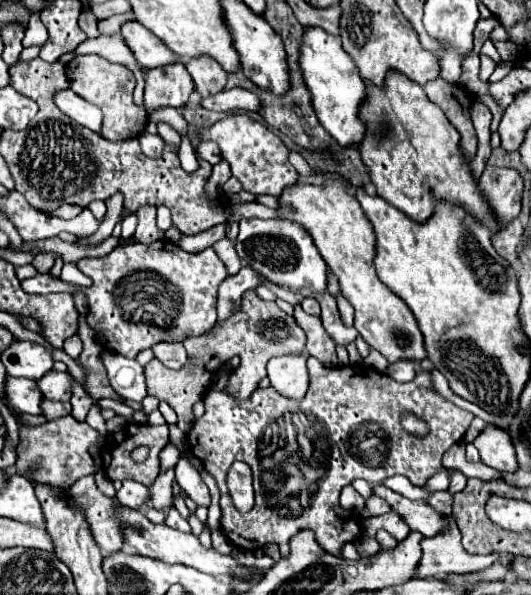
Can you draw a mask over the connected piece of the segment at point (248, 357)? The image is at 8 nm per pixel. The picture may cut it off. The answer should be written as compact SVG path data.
M246 291L242 295L242 305L238 313L228 317L226 321L218 321L208 333L200 337L186 339L188 349L188 363L180 371L170 371L164 367L158 359L152 359L146 369L146 383L148 383L148 395L154 395L158 399L164 399L178 415L178 429L187 437L190 425L195 418L192 407L196 401L202 401L206 395L206 389L210 387L216 371L228 363L234 355L242 359L240 367L232 371L228 379L228 389L232 397L246 399L256 389L258 381L264 377L266 363L276 355L290 355L290 353L302 353L306 347L306 335L298 327L298 323L286 315L276 303L260 299L254 291Z

